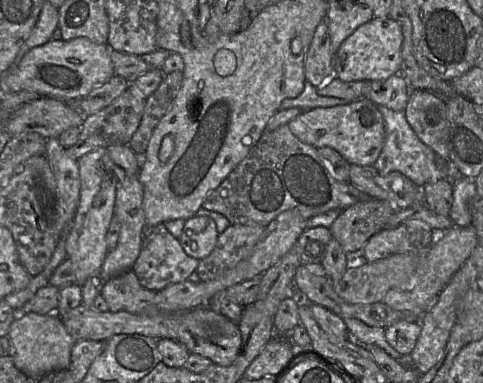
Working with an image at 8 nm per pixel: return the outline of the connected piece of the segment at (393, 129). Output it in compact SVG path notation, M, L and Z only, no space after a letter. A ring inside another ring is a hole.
M378 105L378 110L384 120L385 140L380 155L372 166L380 174L400 172L419 187L448 177L448 171L439 169L437 165L439 157L418 138L406 120L404 111L393 111L382 105Z

